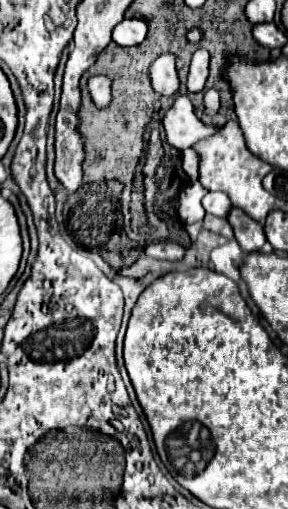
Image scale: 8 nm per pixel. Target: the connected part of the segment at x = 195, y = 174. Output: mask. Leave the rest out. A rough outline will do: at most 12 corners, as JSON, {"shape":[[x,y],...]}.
{"shape":[[193,148],[183,152],[183,170],[199,178],[199,154]]}

